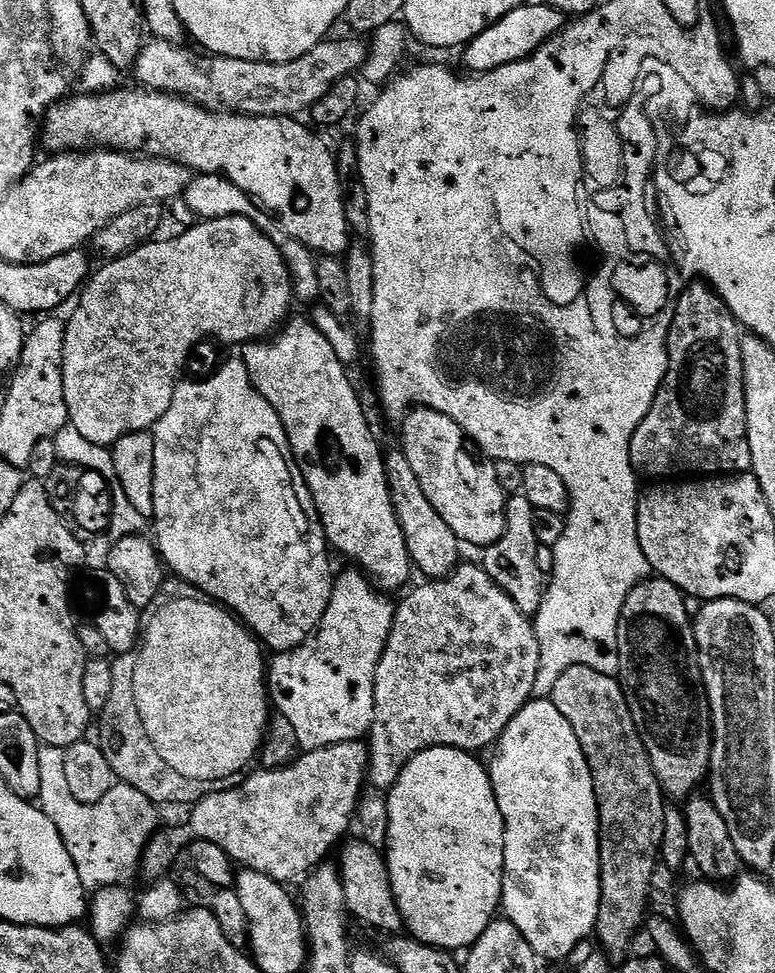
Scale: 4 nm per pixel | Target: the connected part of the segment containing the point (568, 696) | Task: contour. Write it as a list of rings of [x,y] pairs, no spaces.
[[[571,666],[555,683],[550,699],[558,706],[562,718],[574,726],[594,778],[600,815],[602,882],[595,935],[599,947],[609,957],[627,957],[636,931],[645,927],[649,915],[648,895],[652,892],[656,864],[661,859],[666,797],[638,734],[625,685],[617,677],[598,674],[590,666]]]

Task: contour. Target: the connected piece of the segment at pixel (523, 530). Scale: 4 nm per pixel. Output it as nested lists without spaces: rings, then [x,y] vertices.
[[[508,496],[508,521],[506,530],[498,542],[494,542],[490,547],[483,549],[482,566],[490,578],[503,592],[522,610],[522,614],[529,618],[535,617],[539,613],[544,601],[546,589],[546,568],[540,565],[540,555],[542,549],[538,542],[538,537],[534,534],[534,514],[536,508],[524,497]]]

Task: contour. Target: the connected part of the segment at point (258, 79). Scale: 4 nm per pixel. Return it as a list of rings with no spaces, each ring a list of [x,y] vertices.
[[[329,38],[321,42],[318,46],[314,46],[314,50],[310,50],[310,54],[306,54],[302,58],[298,58],[294,62],[286,62],[285,64],[267,64],[266,62],[254,62],[253,60],[239,60],[238,58],[226,58],[225,56],[213,56],[211,54],[200,54],[196,57],[194,53],[188,49],[188,46],[171,44],[165,40],[153,39],[152,44],[145,43],[140,50],[140,57],[136,60],[134,75],[136,75],[135,83],[139,87],[146,88],[150,92],[168,92],[171,96],[180,96],[183,100],[188,100],[192,104],[198,104],[202,108],[207,108],[209,112],[234,112],[241,116],[291,116],[299,117],[299,112],[307,113],[318,101],[323,98],[326,93],[347,76],[359,73],[363,69],[364,64],[368,60],[369,45],[360,41],[363,39],[352,38],[356,40],[335,40]]]

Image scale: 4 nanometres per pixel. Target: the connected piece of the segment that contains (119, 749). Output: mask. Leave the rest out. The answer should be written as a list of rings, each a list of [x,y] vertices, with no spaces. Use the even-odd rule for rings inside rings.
[[[138,644],[134,651],[128,651],[122,656],[115,657],[112,666],[114,670],[114,690],[110,690],[110,702],[106,702],[103,712],[99,713],[98,716],[98,724],[100,720],[98,743],[102,754],[106,754],[106,762],[110,762],[110,770],[114,770],[117,781],[134,786],[134,790],[138,790],[138,794],[146,794],[146,798],[157,806],[163,806],[163,804],[187,804],[187,806],[193,806],[213,793],[241,785],[252,772],[252,764],[247,761],[239,768],[236,768],[236,771],[229,772],[225,776],[200,779],[199,777],[184,775],[184,772],[180,772],[179,768],[174,768],[172,764],[168,763],[168,760],[164,759],[163,752],[160,752],[155,741],[152,740],[152,733],[148,731],[148,724],[145,724],[145,711],[141,709],[140,698],[136,693],[136,673],[143,652],[144,647]]]

